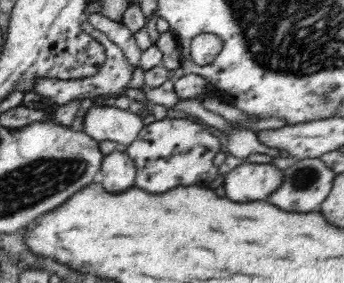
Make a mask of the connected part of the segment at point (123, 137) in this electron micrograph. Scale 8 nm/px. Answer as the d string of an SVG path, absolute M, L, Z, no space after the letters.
M93 102L84 113L82 131L94 141L110 140L125 148L144 126L138 115L128 109Z

